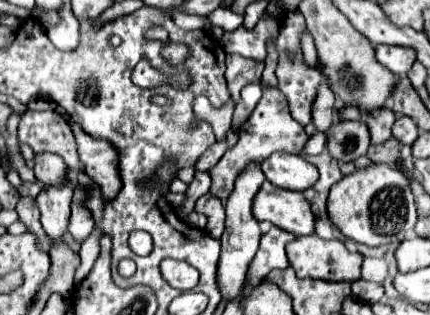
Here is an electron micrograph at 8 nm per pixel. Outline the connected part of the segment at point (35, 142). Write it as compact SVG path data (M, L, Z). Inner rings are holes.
M54 109L48 111L26 111L18 125L18 139L32 147L34 153L50 151L64 159L64 163L74 171L84 171L84 165L76 151L74 133L70 123L56 113Z

